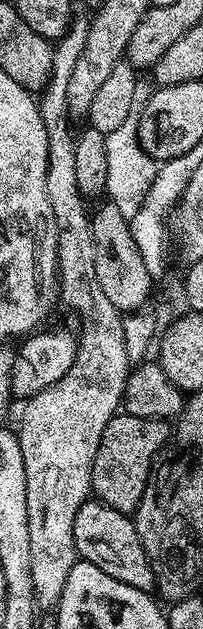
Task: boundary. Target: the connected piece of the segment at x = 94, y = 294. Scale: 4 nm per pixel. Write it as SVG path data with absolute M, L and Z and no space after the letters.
M74 18L69 24L65 36L56 40L53 48L53 68L43 90L39 95L39 106L43 117L43 129L47 129L47 205L51 205L52 222L57 223L57 271L61 274L61 299L81 318L81 331L77 335L77 356L59 381L43 393L24 400L21 411L21 427L17 431L17 440L23 449L23 469L27 469L27 530L31 536L31 581L35 584L35 601L38 608L53 609L61 599L63 585L67 585L67 573L79 561L77 545L73 536L75 515L90 498L93 482L91 469L103 429L107 421L118 414L125 394L125 382L129 379L131 364L127 357L127 345L123 341L122 312L107 301L103 289L99 286L99 277L95 277L95 241L91 233L91 211L85 203L86 196L79 189L75 177L75 131L69 128L71 116L67 101L67 85L71 82L71 73L83 53L87 33L86 20Z

